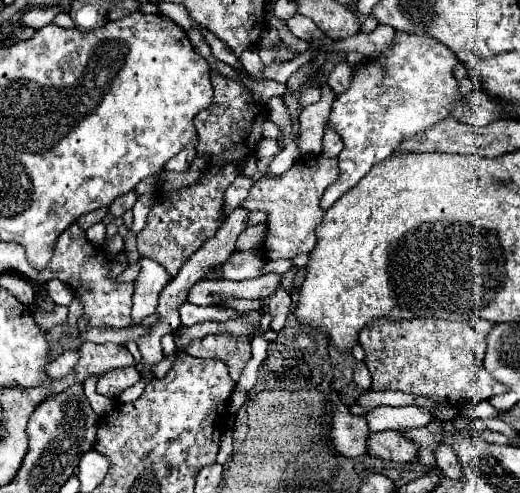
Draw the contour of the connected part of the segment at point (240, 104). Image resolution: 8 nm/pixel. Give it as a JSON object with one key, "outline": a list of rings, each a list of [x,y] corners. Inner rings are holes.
{"outline":[[[211,68],[210,80],[213,82],[213,90],[215,90],[215,96],[213,96],[213,104],[199,112],[195,116],[195,128],[197,128],[197,134],[199,134],[199,142],[197,142],[197,156],[199,154],[209,154],[211,156],[211,164],[205,172],[205,176],[201,178],[201,182],[197,186],[191,186],[191,188],[185,188],[181,192],[163,192],[159,194],[155,206],[151,208],[149,212],[149,218],[147,218],[147,226],[137,234],[137,250],[141,256],[149,256],[149,258],[155,258],[161,266],[167,268],[169,276],[175,276],[179,270],[181,270],[181,264],[185,264],[185,260],[197,252],[197,248],[201,248],[201,244],[211,238],[217,228],[221,226],[221,220],[223,220],[223,192],[227,190],[227,186],[237,178],[237,168],[233,166],[237,160],[245,158],[245,156],[251,156],[255,154],[255,142],[261,138],[261,124],[267,120],[267,110],[259,104],[255,104],[251,98],[249,98],[249,92],[243,84],[235,82],[235,80],[227,80],[223,78],[220,73]]]}

